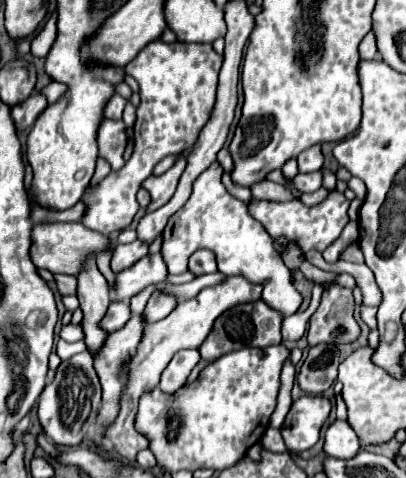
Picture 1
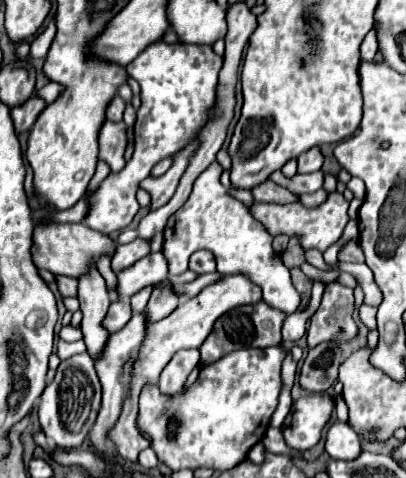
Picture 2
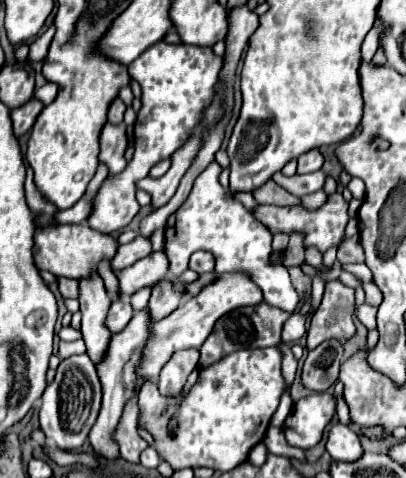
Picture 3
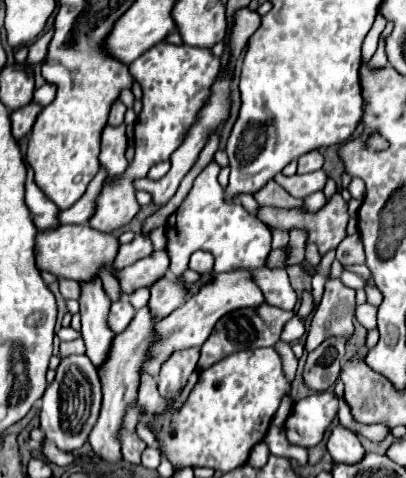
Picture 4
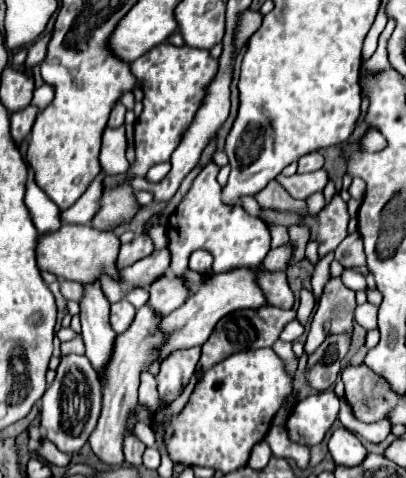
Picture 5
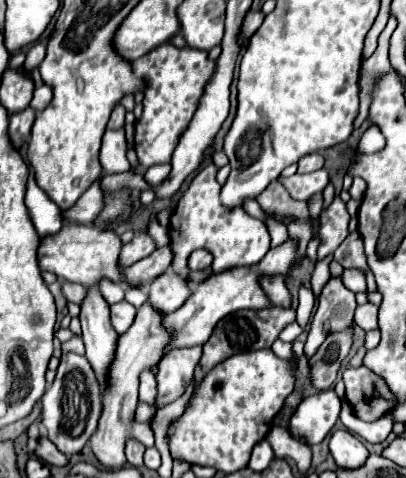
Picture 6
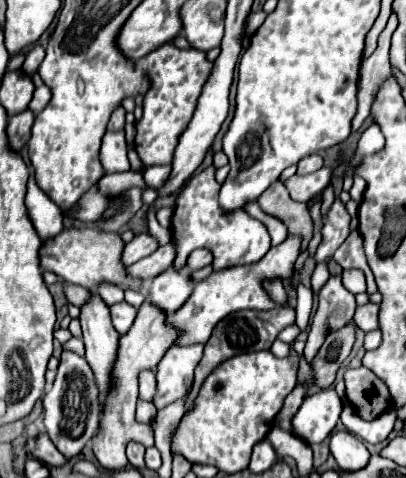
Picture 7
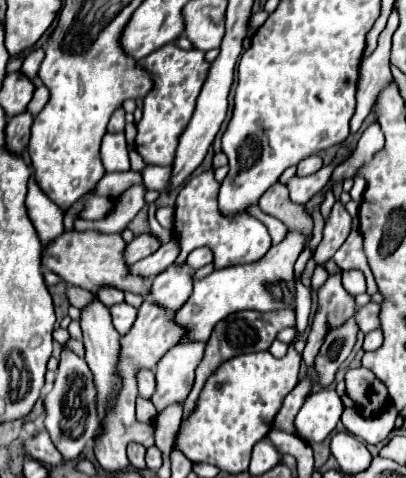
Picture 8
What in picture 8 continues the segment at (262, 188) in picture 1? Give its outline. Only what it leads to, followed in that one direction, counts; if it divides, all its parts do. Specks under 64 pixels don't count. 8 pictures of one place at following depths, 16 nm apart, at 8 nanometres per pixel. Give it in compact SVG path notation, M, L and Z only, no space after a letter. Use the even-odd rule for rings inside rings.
M276 182L274 186L270 186L270 188L260 196L258 206L260 206L266 214L276 216L278 220L282 220L286 226L292 224L300 212L306 214L306 206L292 202L288 188L286 188L282 182Z

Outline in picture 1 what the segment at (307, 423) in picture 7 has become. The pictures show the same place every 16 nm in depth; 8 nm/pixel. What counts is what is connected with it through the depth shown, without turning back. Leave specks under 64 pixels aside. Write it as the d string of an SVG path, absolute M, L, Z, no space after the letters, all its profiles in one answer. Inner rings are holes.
M302 396L292 402L292 408L280 428L286 448L294 454L312 448L318 438L322 424L326 422L332 404L322 396Z

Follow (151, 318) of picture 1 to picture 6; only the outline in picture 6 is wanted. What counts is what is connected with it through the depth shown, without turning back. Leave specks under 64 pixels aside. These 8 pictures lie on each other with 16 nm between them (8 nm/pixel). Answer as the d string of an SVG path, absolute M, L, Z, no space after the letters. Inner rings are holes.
M164 272L164 276L158 276L150 286L150 304L152 308L156 308L156 312L160 312L162 316L166 316L168 312L174 312L176 308L180 308L180 304L184 304L184 300L192 294L190 284L186 280L186 274L176 276L174 272Z

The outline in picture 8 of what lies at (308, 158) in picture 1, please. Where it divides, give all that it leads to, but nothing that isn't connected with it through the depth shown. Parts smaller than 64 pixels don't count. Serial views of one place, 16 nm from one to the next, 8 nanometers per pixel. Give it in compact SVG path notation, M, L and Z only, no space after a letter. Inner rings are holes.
M316 154L308 156L308 158L300 160L300 164L298 164L298 176L308 176L308 174L320 170L320 168L322 168L322 158L316 156Z

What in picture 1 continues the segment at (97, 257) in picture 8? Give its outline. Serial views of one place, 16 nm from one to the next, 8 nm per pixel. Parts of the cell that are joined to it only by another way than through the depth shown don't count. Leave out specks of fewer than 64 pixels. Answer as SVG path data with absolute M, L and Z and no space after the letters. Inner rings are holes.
M54 222L54 224L36 224L32 228L32 246L30 246L30 258L34 260L36 268L46 268L54 274L70 274L76 276L90 252L98 254L102 248L106 248L110 240L106 236L100 236L98 232L88 230L82 222Z

